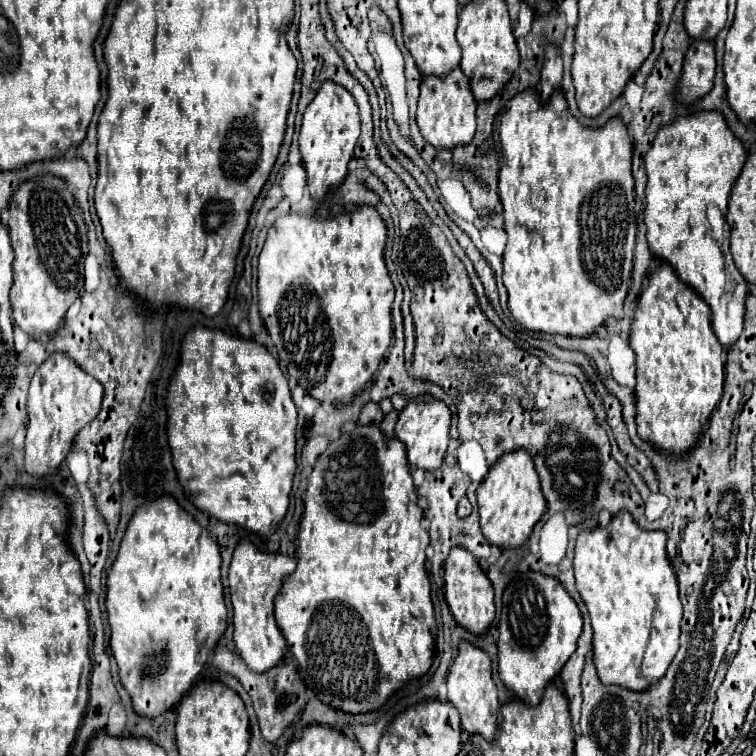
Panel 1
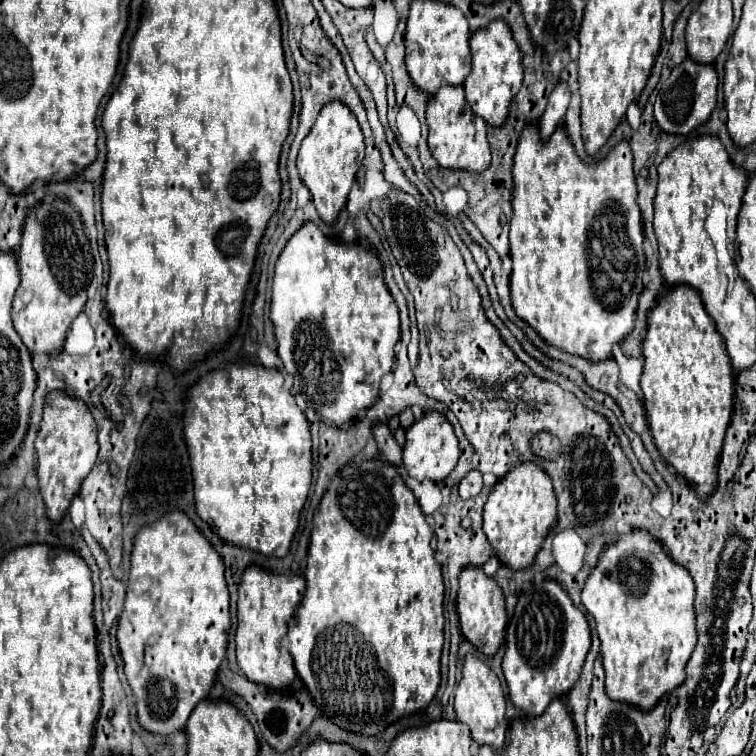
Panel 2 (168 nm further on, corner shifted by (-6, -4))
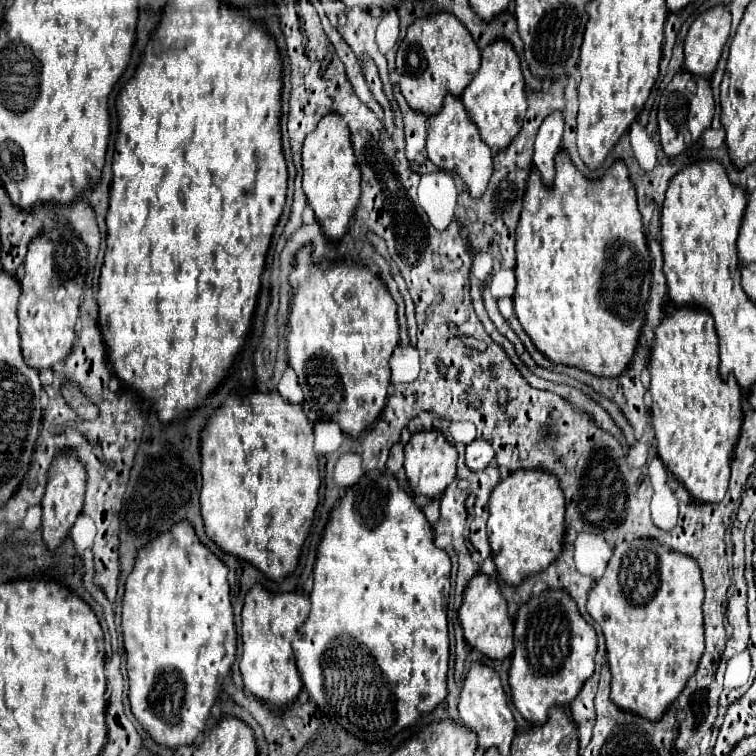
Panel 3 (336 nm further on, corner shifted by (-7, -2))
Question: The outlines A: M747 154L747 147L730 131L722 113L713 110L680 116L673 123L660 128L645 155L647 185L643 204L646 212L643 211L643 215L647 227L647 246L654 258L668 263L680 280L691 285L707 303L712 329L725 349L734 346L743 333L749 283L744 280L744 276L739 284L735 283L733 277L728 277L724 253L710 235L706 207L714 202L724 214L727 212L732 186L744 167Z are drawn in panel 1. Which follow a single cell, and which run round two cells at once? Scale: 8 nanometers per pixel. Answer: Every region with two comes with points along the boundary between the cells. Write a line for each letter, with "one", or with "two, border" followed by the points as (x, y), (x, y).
A: one

